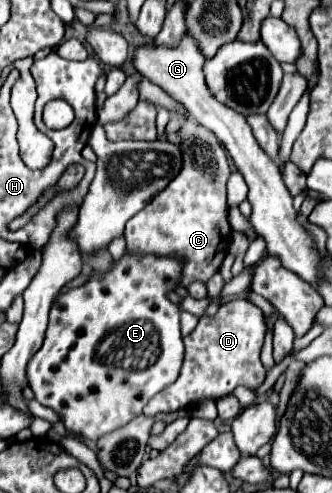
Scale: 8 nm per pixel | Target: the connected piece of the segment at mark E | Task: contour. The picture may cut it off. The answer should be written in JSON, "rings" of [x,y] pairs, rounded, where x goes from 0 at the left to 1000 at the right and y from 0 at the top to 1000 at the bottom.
{"rings":[[[377,517],[340,529],[328,550],[256,546],[262,574],[178,598],[148,635],[148,663],[123,708],[87,728],[81,773],[105,809],[166,830],[190,846],[208,874],[292,895],[304,882],[383,862],[401,846],[425,842],[443,813],[509,785],[533,765],[551,736],[551,688],[539,667],[545,627],[503,606],[503,594],[545,574],[539,521],[461,521],[461,517]]]}

